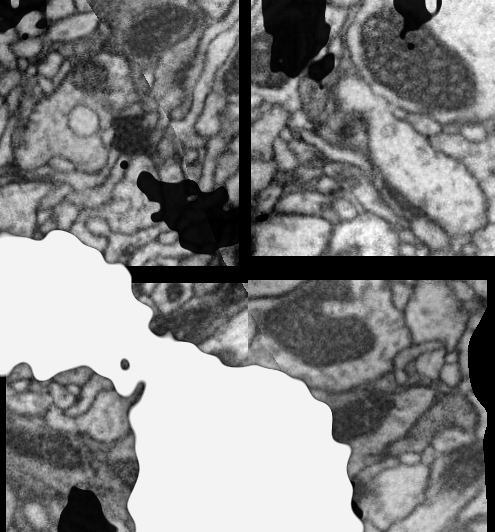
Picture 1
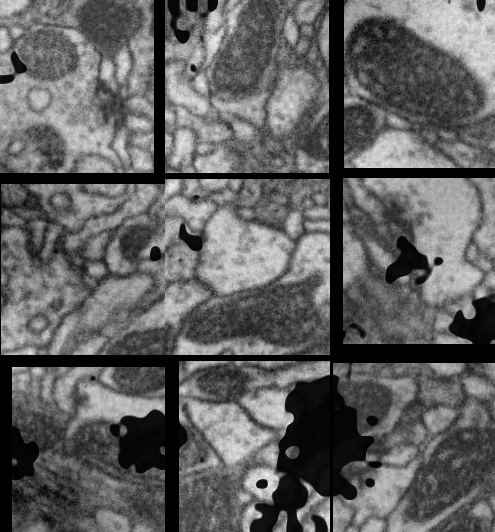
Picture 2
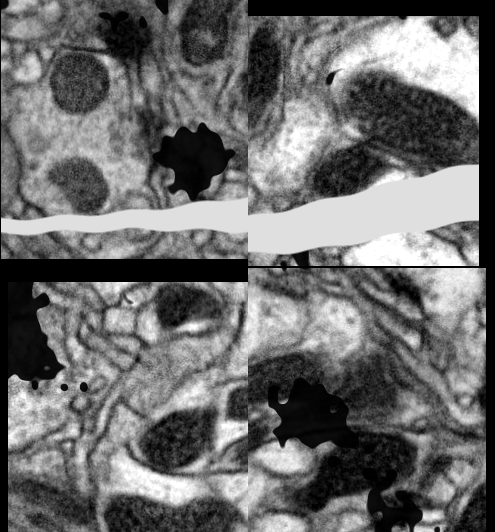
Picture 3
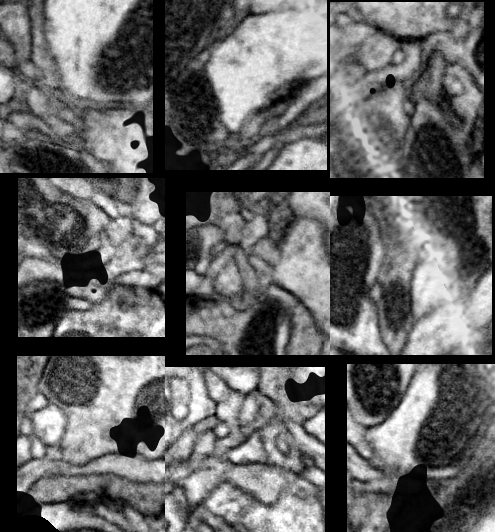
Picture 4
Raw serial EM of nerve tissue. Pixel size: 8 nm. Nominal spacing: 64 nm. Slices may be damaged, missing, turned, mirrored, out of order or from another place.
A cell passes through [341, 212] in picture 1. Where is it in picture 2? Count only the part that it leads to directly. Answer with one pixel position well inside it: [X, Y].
[325, 226]

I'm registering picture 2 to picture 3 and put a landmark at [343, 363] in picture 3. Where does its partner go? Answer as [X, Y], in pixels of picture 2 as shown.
[318, 303]

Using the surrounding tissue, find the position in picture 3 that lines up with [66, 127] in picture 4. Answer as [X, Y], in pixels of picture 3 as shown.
[304, 67]

